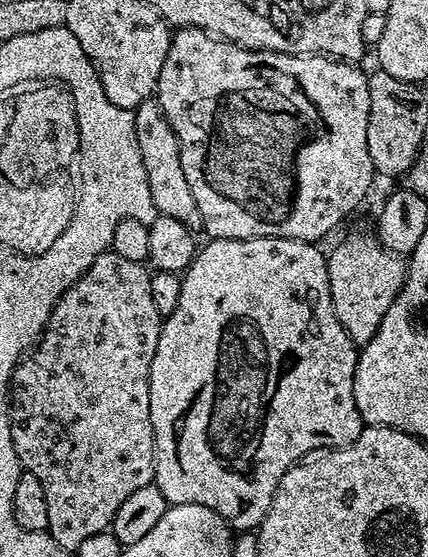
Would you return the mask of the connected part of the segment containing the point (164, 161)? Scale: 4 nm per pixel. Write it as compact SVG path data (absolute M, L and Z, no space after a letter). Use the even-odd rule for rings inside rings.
M148 98L135 107L134 133L138 137L138 153L142 153L142 165L146 165L146 181L150 185L150 197L154 197L157 212L182 221L182 225L187 227L199 228L198 205L194 201L194 193L190 193L186 173L182 173L178 137L174 137L174 131L170 129L170 123L166 121L155 98Z

